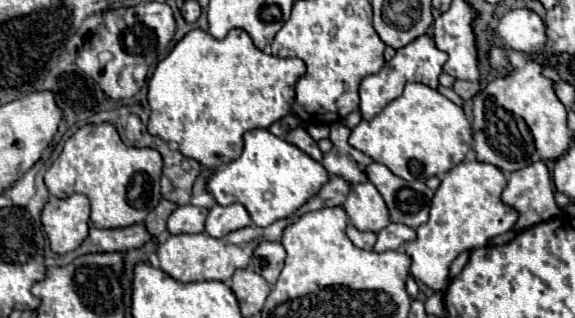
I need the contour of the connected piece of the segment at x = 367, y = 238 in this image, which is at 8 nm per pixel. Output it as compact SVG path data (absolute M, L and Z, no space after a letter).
M353 225L347 227L347 237L349 237L349 239L353 241L353 245L359 247L359 249L373 249L373 245L375 245L375 241L377 241L377 235L375 235L375 233L361 233L361 231L357 231Z

